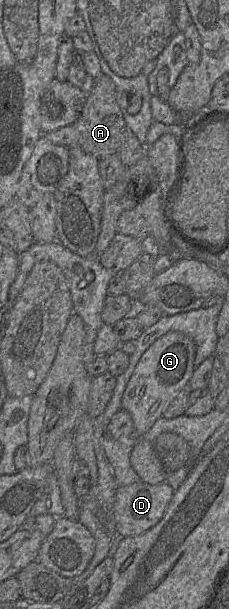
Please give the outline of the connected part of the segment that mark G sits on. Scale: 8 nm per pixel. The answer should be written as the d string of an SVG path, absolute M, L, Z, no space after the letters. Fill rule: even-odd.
M170 331L158 338L141 356L121 399L121 409L131 415L138 435L146 433L179 391L188 385L195 369L195 355L196 345L190 337Z

